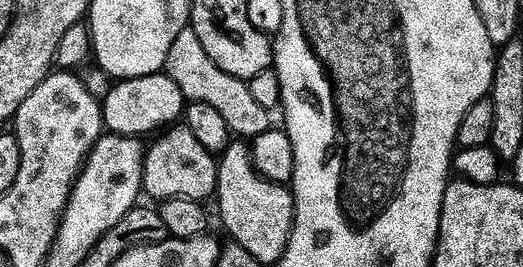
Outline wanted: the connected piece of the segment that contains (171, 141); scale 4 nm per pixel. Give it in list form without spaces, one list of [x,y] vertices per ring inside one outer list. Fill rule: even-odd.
[[[186,126],[172,127],[170,130],[164,131],[159,138],[160,140],[152,148],[150,145],[146,149],[143,158],[143,192],[146,195],[151,195],[155,202],[165,200],[198,200],[207,202],[210,196],[212,199],[219,187],[219,165],[213,153],[205,150],[205,146],[201,146],[201,142],[197,142],[197,138],[193,138],[193,134]]]

